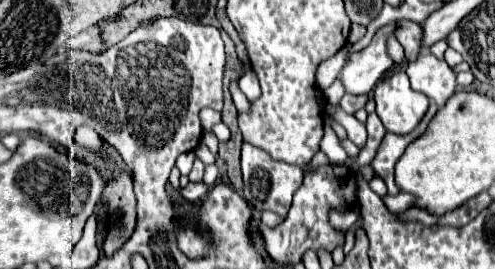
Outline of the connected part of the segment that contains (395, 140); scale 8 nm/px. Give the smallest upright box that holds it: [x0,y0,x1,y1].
[371,104,437,194]

